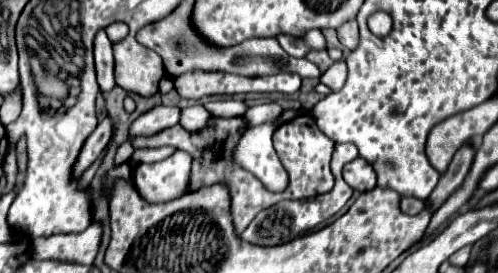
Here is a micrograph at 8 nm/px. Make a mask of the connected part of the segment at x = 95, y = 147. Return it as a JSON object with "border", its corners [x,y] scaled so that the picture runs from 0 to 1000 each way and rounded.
{"border":[[[203,440],[199,462],[183,484],[183,498],[171,513],[163,564],[155,579],[155,593],[147,601],[147,652],[151,645],[167,645],[167,630],[199,579],[199,564],[211,549],[211,535],[219,527],[223,505],[223,440]]]}

